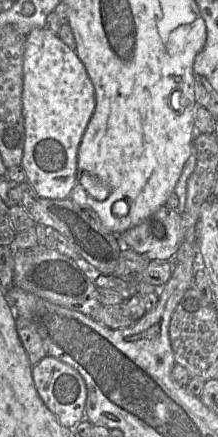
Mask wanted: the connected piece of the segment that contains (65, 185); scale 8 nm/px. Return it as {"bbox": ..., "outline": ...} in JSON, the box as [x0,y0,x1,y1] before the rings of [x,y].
{"bbox":[21,28,95,197],"outline":[[[47,28],[30,31],[23,57],[25,143],[21,166],[40,197],[70,197],[76,185],[79,147],[95,107],[95,88],[75,50]]]}

